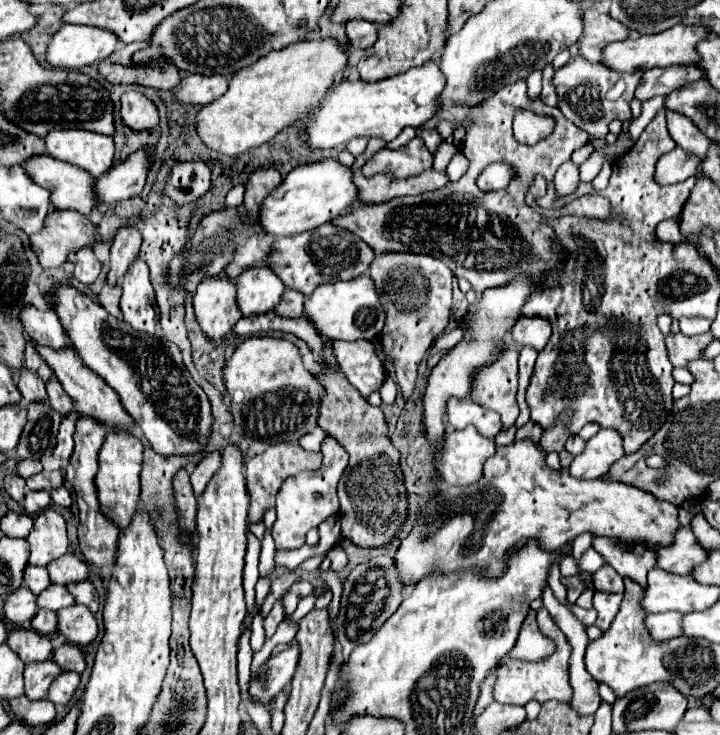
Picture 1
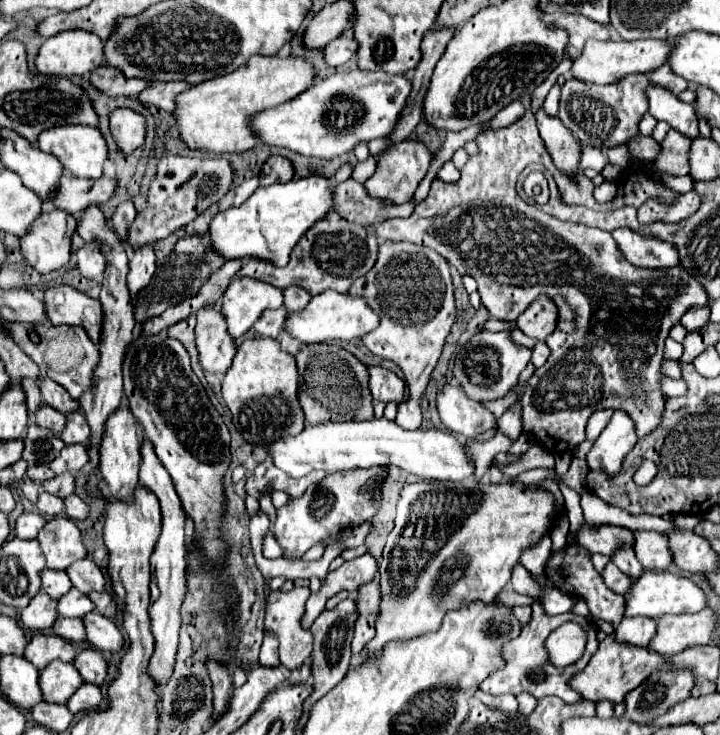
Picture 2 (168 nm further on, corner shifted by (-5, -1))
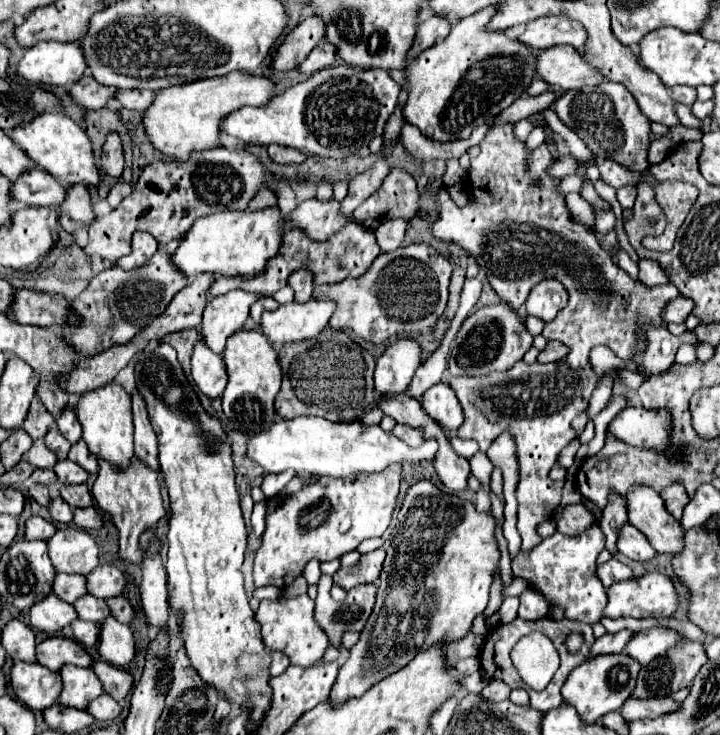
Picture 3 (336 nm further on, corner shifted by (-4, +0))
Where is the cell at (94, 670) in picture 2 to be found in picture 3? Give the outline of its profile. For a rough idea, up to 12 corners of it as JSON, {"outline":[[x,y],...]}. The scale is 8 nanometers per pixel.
{"outline":[[94,662],[104,692],[124,700],[132,676],[108,662]]}

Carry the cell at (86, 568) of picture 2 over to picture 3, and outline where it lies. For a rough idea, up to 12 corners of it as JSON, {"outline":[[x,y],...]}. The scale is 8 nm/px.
{"outline":[[112,564],[86,576],[88,594],[118,596],[126,576]]}

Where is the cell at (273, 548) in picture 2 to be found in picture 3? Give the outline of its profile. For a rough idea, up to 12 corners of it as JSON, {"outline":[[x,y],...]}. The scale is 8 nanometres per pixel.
{"outline":[[266,500],[254,504],[252,530],[262,538],[266,526]]}

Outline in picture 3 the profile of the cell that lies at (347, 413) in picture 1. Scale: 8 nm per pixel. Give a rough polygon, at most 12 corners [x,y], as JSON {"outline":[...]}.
{"outline":[[344,332],[284,344],[282,418],[350,422],[374,402],[374,358]]}

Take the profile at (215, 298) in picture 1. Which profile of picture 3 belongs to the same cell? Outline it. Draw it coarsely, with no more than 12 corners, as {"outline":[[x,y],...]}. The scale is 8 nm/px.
{"outline":[[202,340],[192,354],[192,378],[210,398],[224,392],[222,354],[210,352]]}

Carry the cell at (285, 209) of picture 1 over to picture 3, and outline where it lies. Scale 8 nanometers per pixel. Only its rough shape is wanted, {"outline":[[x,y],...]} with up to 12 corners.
{"outline":[[278,206],[198,218],[174,264],[260,274],[282,246]]}

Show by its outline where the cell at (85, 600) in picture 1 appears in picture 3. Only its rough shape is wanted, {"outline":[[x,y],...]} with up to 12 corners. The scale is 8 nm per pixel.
{"outline":[[124,596],[106,598],[118,622],[130,624],[134,610]]}

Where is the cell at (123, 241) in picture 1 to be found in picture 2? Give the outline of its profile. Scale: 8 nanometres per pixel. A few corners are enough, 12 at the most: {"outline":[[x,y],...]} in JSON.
{"outline":[[131,199],[115,207],[111,221],[115,233],[125,239],[135,211]]}

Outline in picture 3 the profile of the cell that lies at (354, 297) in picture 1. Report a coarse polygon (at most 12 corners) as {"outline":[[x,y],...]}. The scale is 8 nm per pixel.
{"outline":[[314,298],[262,314],[274,346],[316,338],[336,304]]}

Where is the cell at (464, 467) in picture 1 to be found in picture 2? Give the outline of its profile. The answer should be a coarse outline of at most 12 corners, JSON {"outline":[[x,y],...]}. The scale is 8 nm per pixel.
{"outline":[[385,417],[307,423],[265,449],[291,477],[397,465],[463,481],[451,433]]}

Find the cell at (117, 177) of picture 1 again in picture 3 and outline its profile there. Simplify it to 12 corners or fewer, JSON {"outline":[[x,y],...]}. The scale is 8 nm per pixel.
{"outline":[[32,168],[14,182],[12,196],[28,206],[58,210],[66,188]]}

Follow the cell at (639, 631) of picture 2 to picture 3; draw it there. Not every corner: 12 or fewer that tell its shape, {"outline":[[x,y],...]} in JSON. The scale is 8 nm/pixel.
{"outline":[[632,630],[604,634],[590,656],[620,654],[634,636]]}

